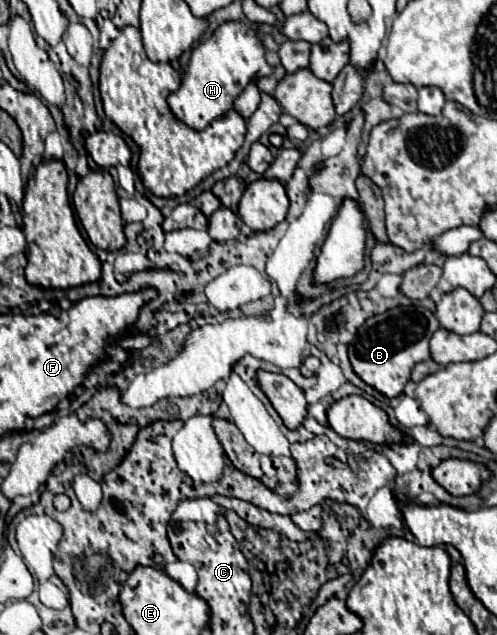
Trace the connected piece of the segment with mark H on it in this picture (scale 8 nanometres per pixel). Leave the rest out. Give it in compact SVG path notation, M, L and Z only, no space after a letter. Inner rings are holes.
M225 21L221 23L213 35L201 41L189 57L185 73L181 77L181 85L167 97L167 105L171 107L175 119L185 123L195 131L203 131L211 121L225 117L235 99L243 93L249 83L259 81L261 77L273 75L273 65L265 59L265 45L261 43L255 29L251 29L243 21Z

